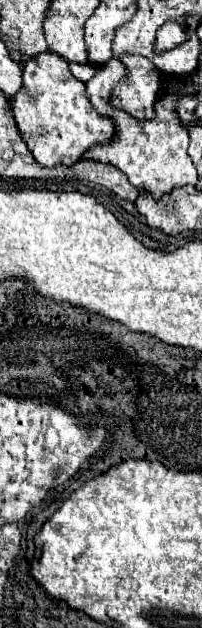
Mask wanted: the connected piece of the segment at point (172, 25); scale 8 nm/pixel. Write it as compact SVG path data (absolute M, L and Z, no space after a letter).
M168 20L158 30L154 40L154 52L166 52L170 48L178 48L178 44L186 42L186 20Z

